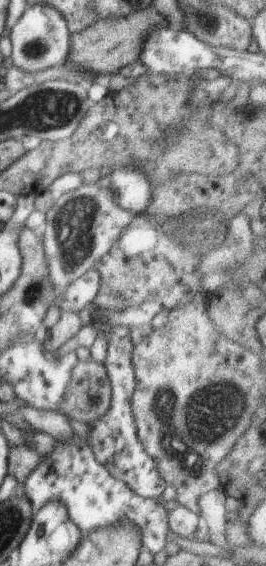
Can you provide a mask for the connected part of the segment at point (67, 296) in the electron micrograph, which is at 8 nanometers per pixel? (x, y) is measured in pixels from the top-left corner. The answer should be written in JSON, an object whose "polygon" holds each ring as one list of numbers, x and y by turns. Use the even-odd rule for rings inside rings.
{"polygon":[[94,267,86,271,66,288,62,294,61,309,80,312,94,303,101,286,100,272]]}

